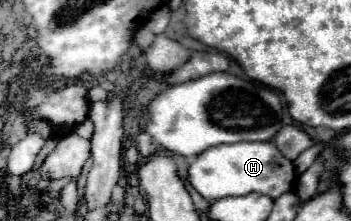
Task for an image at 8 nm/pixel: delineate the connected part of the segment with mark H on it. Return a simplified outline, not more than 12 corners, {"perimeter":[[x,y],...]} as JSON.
{"perimeter":[[272,142],[212,146],[188,168],[208,202],[294,188]]}

